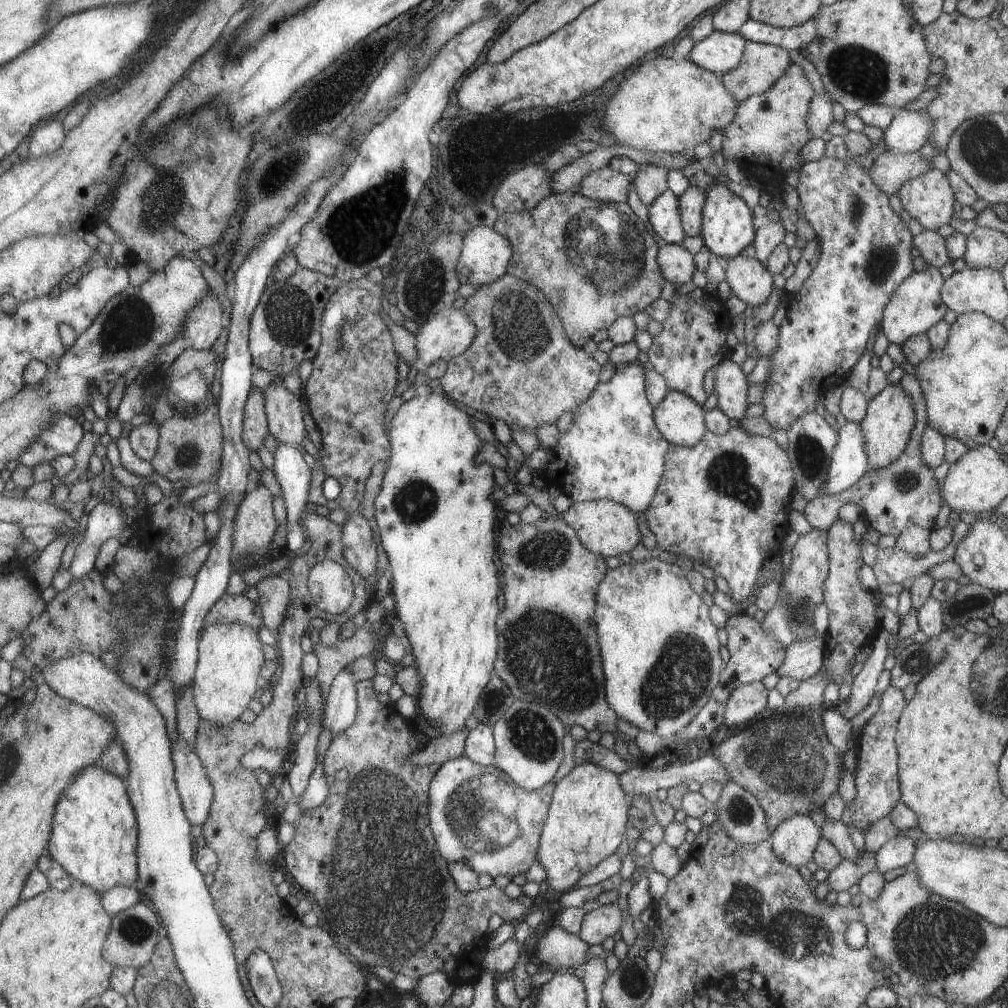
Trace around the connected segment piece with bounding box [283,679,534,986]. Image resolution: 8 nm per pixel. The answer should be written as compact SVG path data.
M363 680L358 681L357 683L357 690L358 690L358 713L356 716L356 721L348 728L345 729L342 733L340 733L339 736L336 736L333 738L331 744L328 746L328 749L326 750L326 753L324 754L324 762L322 763L323 770L324 770L324 778L326 779L327 785L328 785L328 797L319 805L312 809L307 809L306 811L303 811L303 814L296 818L291 825L294 826L296 829L296 832L294 834L294 837L292 841L288 842L284 847L284 861L286 862L285 869L289 870L292 876L297 880L298 884L304 888L307 892L310 892L314 899L316 900L313 904L312 900L309 901L311 904L311 911L315 912L317 916L319 916L319 922L321 923L319 926L323 929L328 929L330 934L333 934L337 936L337 940L339 942L339 946L341 948L345 948L351 956L356 958L359 962L359 964L365 969L367 967L373 967L373 966L387 966L387 968L391 968L396 974L403 974L405 976L409 976L411 978L415 978L416 980L419 980L421 977L424 977L425 975L431 974L431 973L445 973L449 980L455 985L459 986L461 984L471 984L474 985L475 982L477 982L478 978L480 977L480 974L482 973L483 969L483 962L484 958L486 957L486 954L488 953L487 948L487 942L490 939L490 932L489 932L489 920L491 920L491 916L493 914L499 915L503 920L505 921L511 921L518 923L517 920L521 920L521 918L525 918L527 914L529 914L529 910L531 910L531 906L533 906L533 899L529 898L529 896L525 896L525 894L521 894L521 896L517 897L516 899L511 899L501 888L497 888L497 886L492 886L488 889L479 888L476 891L473 891L472 893L469 893L466 895L464 891L460 889L458 884L456 883L456 880L454 879L454 876L452 875L452 871L450 870L450 862L444 857L444 855L441 854L440 846L438 845L437 839L435 838L432 825L430 822L430 786L432 785L433 779L435 778L436 772L440 769L441 765L438 764L430 764L430 765L424 765L423 767L417 767L412 762L408 762L408 758L412 757L412 754L415 751L418 751L419 749L422 749L425 745L428 746L428 742L430 741L429 738L419 741L417 740L417 734L419 730L417 728L411 728L410 726L410 720L407 718L405 713L400 712L400 710L396 707L396 702L392 702L391 705L385 705L381 704L379 700L377 700L377 692L373 690L373 680Z

